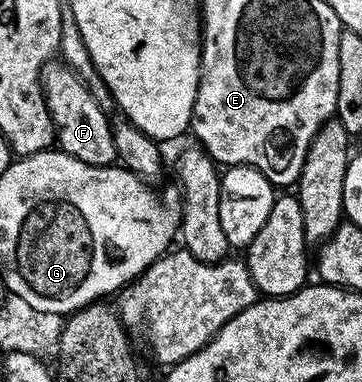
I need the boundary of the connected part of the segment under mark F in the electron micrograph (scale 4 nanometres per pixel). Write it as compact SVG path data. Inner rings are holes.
M52 61L43 67L43 95L55 126L58 150L85 161L85 165L109 167L116 162L117 145L113 145L112 120L107 119L104 104L98 103L87 85L62 61Z

